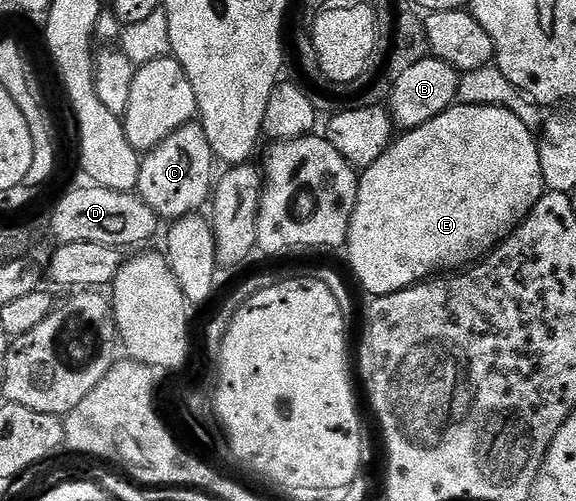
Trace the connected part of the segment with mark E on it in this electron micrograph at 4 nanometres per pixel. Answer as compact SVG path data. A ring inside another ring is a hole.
M454 103L447 111L435 115L431 123L423 123L423 127L402 132L390 144L389 149L371 167L367 167L360 174L357 182L357 202L349 228L349 265L357 276L357 281L373 297L382 297L395 291L403 291L407 287L430 280L442 271L453 271L458 267L469 267L480 262L482 258L493 252L502 241L507 240L514 233L521 222L529 216L529 212L539 203L539 199L547 192L543 171L539 163L539 144L535 133L528 130L511 110L501 106L469 106Z

